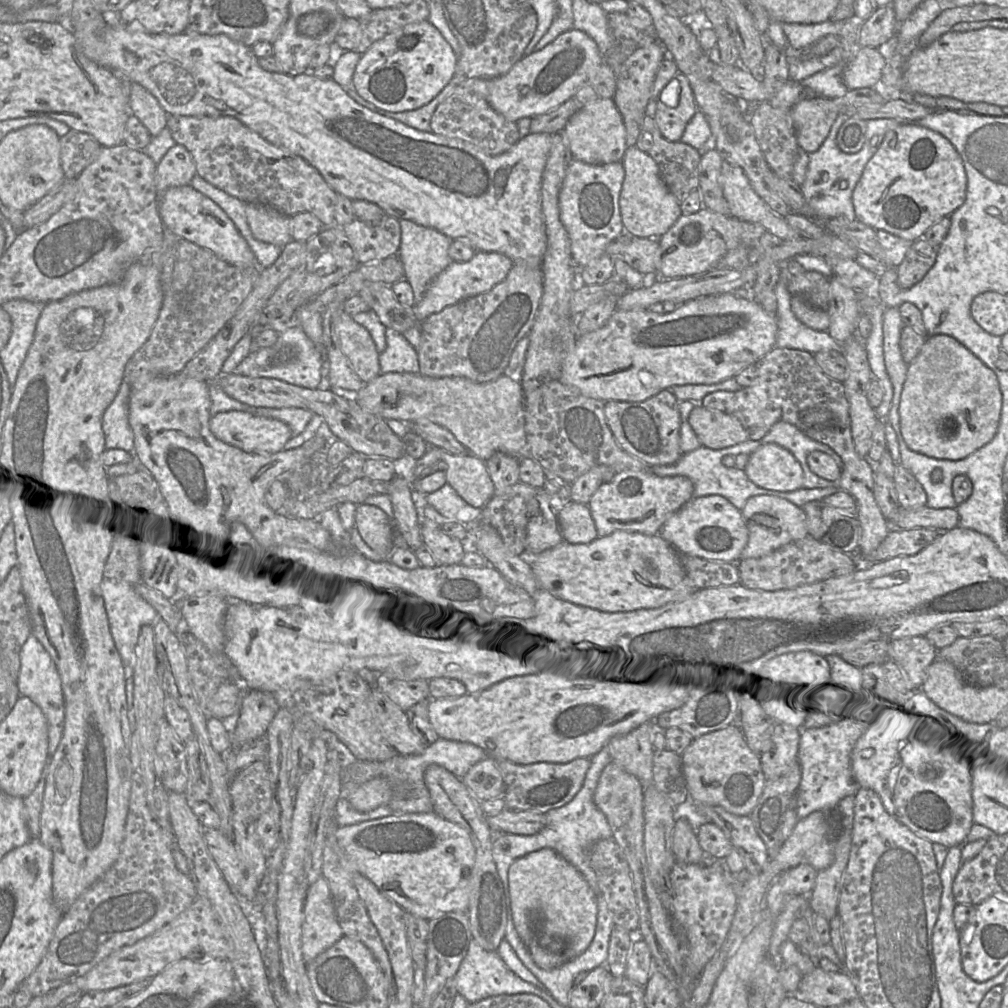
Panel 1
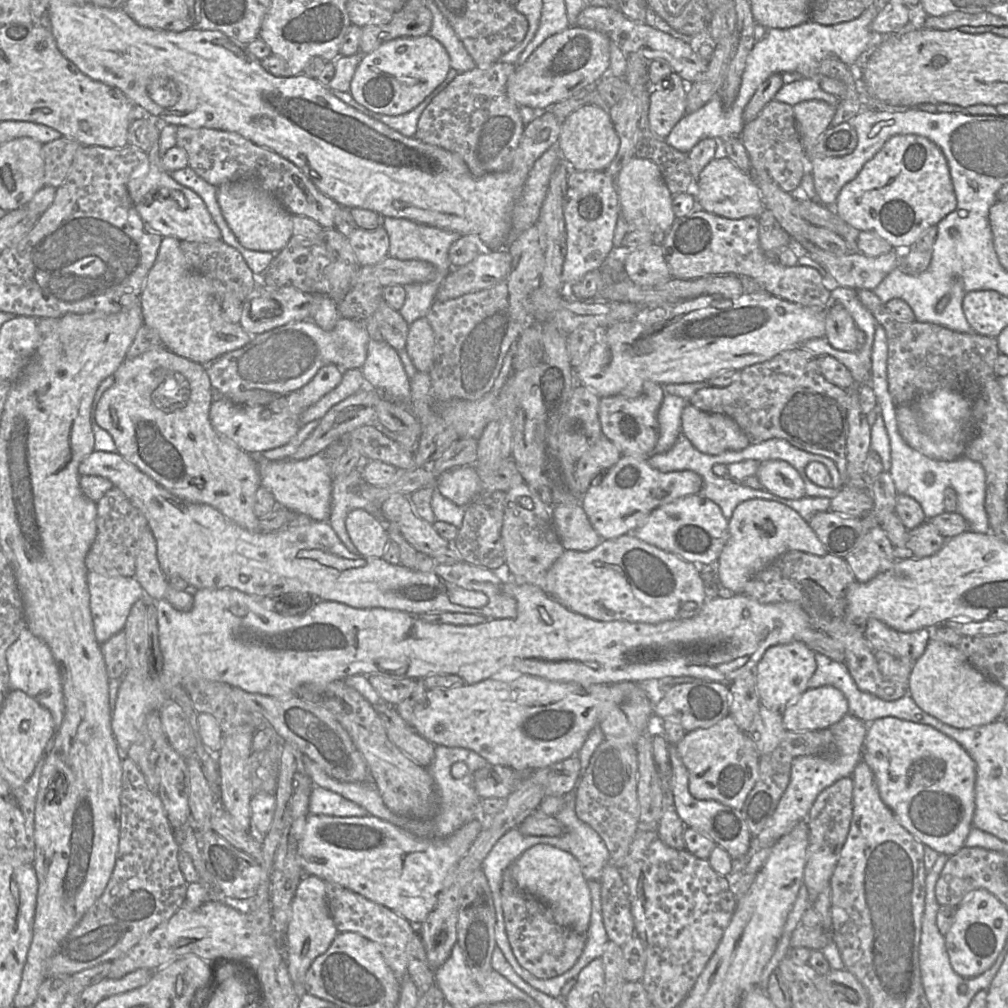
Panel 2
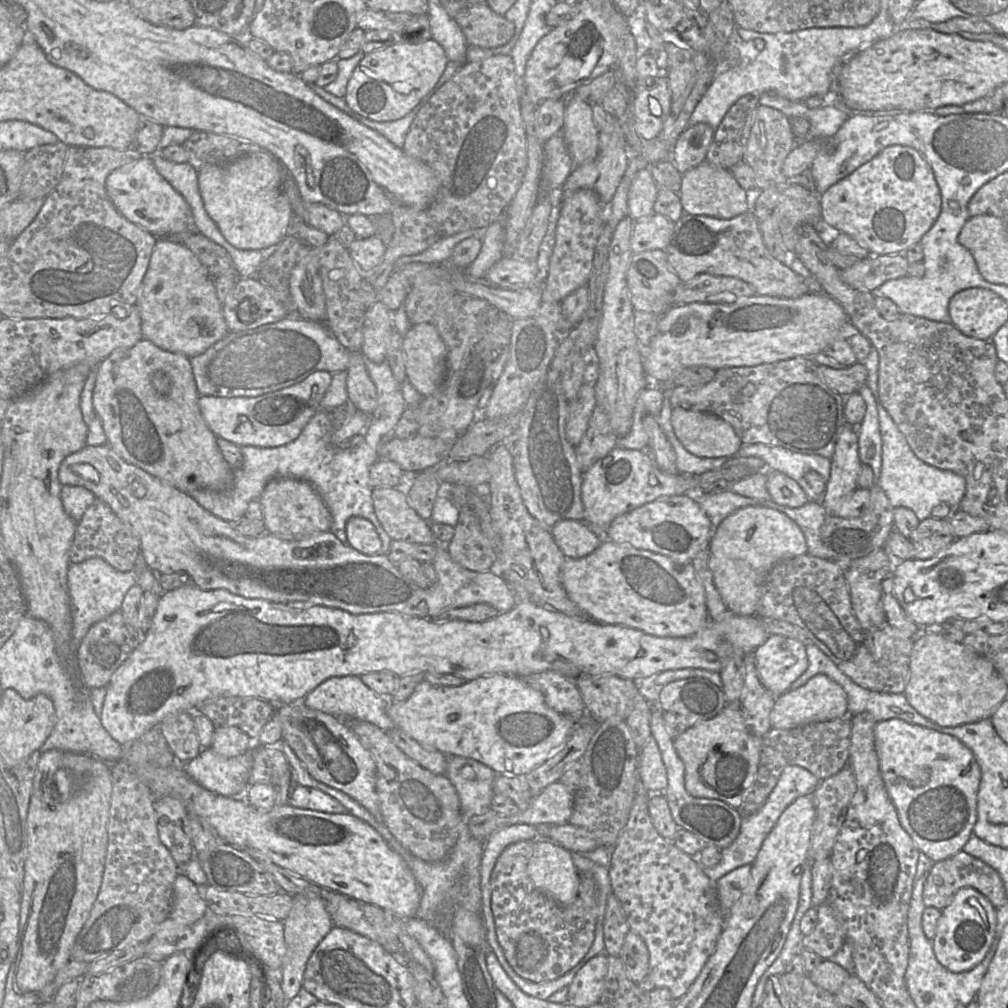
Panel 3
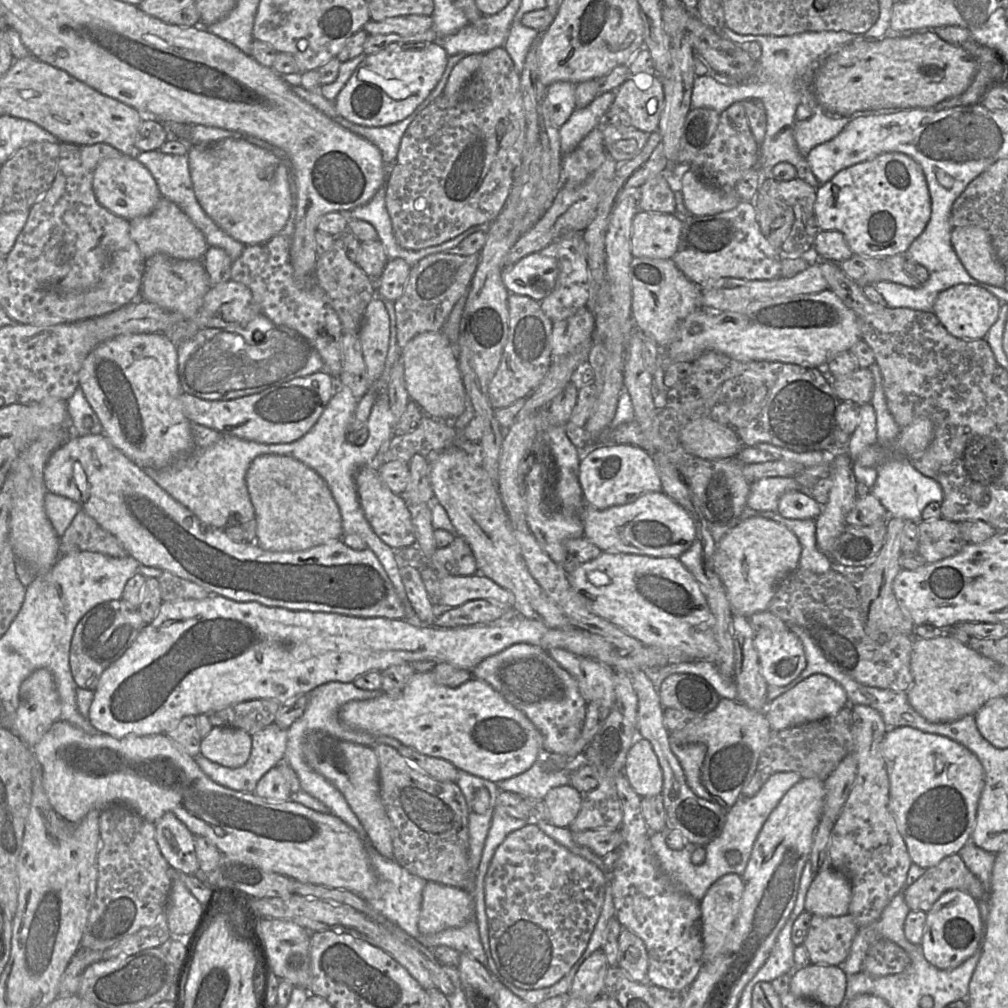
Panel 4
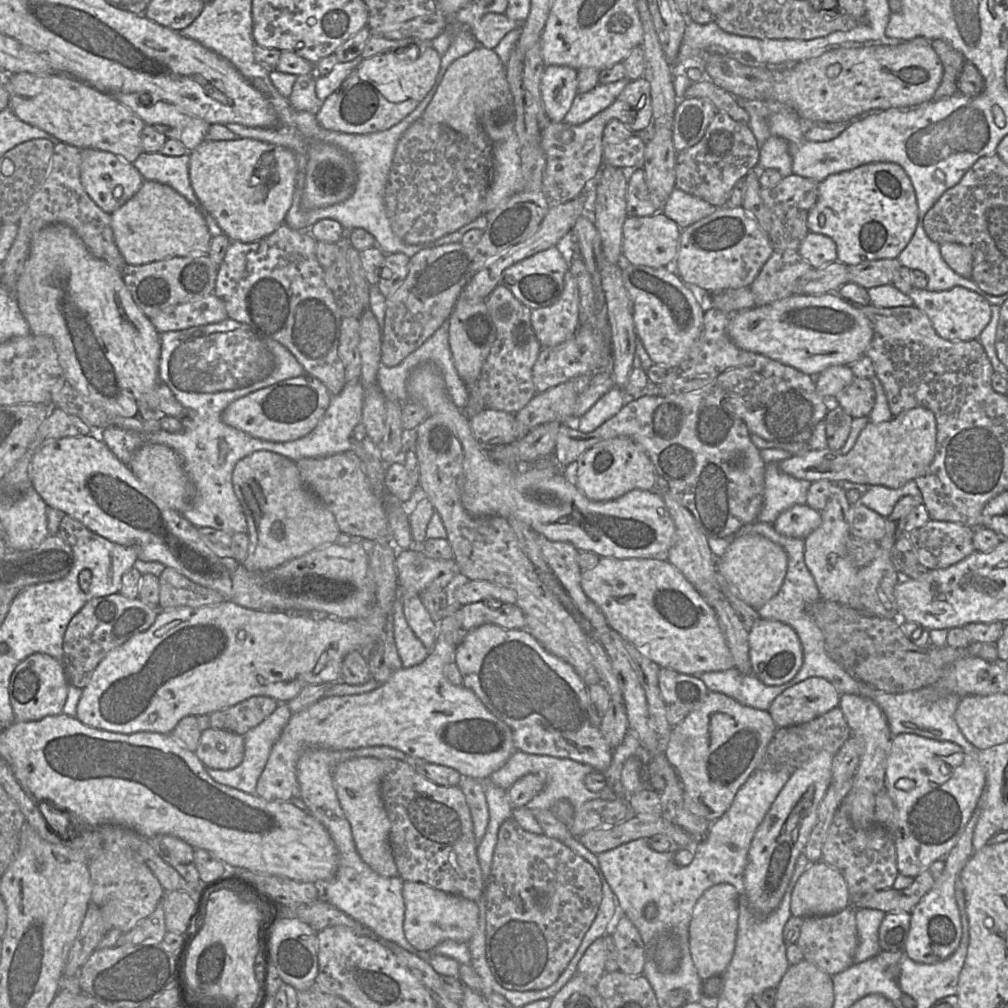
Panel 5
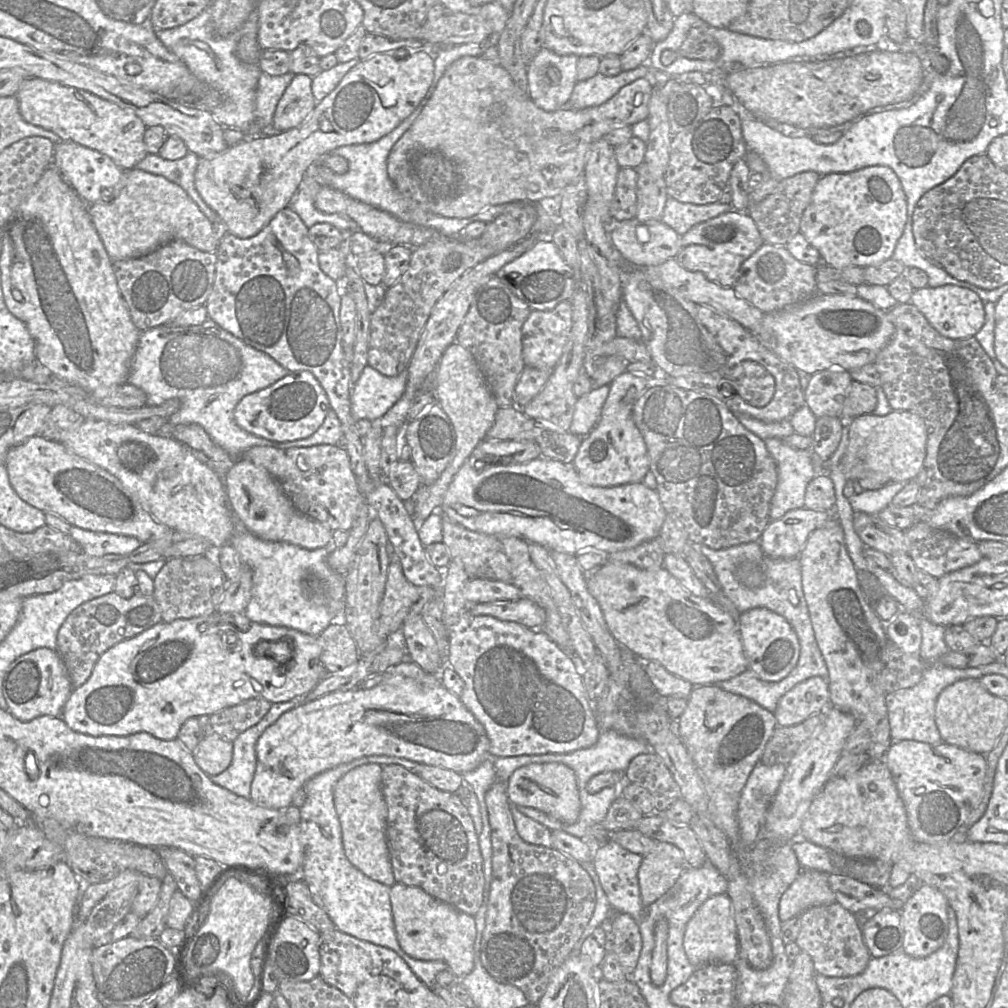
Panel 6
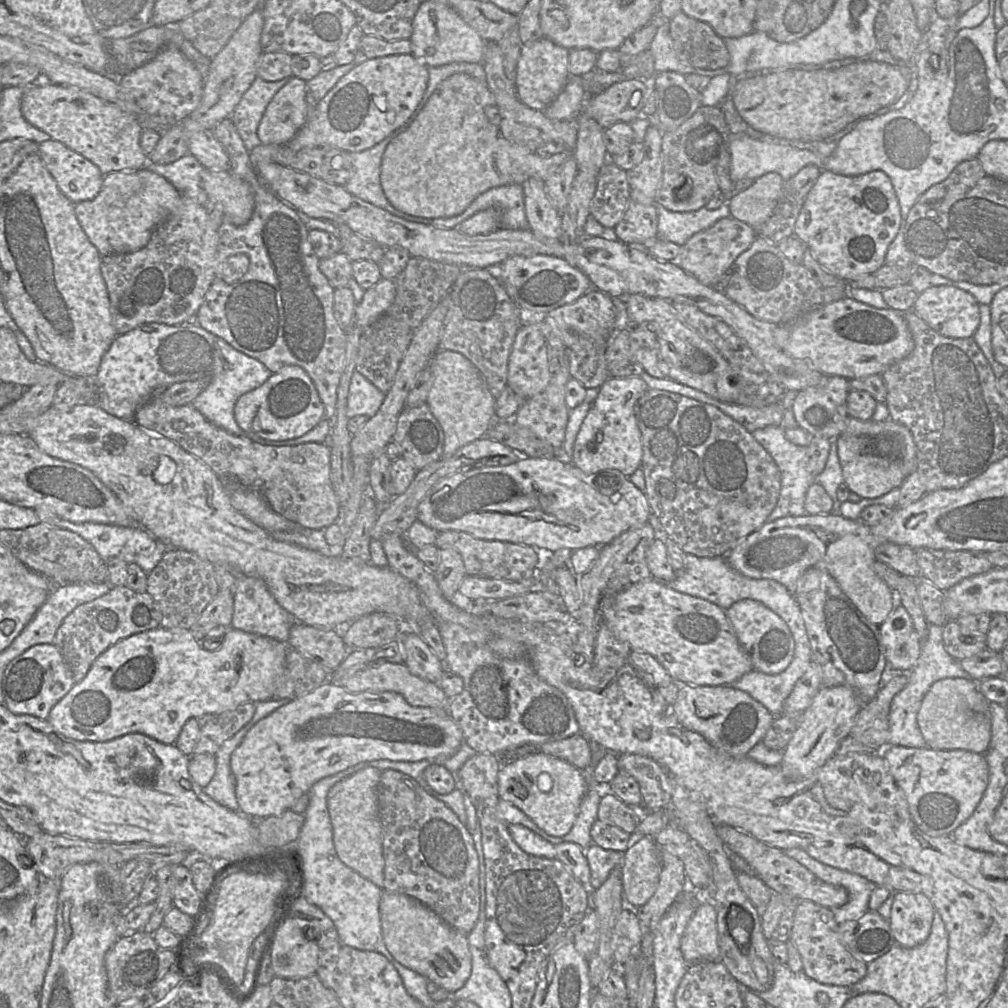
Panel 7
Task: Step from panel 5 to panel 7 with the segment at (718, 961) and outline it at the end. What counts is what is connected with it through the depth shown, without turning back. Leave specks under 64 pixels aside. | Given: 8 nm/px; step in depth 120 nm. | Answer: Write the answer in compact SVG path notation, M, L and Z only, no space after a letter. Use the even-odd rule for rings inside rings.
M704 900L696 909L682 937L681 950L689 964L720 960L717 907L711 900Z

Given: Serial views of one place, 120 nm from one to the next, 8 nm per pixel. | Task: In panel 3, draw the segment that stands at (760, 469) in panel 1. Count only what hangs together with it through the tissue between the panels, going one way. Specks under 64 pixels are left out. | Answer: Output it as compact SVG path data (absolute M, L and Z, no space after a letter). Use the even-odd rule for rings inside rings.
M769 471L766 487L772 500L779 505L798 508L810 501L803 488L781 472Z

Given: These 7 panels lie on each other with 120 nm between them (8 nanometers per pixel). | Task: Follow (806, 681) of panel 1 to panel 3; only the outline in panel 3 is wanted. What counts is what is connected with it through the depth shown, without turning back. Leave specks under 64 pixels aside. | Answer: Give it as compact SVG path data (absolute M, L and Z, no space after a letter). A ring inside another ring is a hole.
M772 634L754 650L755 665L762 684L778 697L808 667L806 646L791 637Z

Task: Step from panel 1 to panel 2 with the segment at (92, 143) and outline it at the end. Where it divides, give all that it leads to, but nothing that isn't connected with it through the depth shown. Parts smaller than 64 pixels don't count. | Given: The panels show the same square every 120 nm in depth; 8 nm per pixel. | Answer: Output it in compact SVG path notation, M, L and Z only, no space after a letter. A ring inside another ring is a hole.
M64 136L42 145L46 186L58 188L63 184L80 146L77 141Z

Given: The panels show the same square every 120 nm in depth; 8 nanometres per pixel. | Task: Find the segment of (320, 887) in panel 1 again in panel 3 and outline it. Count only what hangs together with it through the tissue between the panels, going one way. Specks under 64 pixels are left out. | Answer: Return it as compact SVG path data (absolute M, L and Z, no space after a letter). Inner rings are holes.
M316 894L294 895L292 909L283 923L286 954L280 970L280 982L285 998L288 1001L295 997L302 988L307 961L317 945L330 932L334 923L327 910L325 900Z

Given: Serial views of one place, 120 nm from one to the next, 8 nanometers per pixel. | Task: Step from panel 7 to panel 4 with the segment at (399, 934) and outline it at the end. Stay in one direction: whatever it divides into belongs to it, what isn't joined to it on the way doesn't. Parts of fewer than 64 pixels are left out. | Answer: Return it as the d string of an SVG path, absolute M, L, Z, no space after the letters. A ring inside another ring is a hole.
M427 882L422 892L419 932L427 935L463 926L474 917L474 903L465 890Z

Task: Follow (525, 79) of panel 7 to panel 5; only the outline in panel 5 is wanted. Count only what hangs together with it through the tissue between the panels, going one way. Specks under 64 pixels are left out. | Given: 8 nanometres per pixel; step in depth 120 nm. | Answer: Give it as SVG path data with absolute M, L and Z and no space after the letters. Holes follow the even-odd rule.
M561 65L545 66L541 77L541 97L552 122L564 122L577 91L577 70Z

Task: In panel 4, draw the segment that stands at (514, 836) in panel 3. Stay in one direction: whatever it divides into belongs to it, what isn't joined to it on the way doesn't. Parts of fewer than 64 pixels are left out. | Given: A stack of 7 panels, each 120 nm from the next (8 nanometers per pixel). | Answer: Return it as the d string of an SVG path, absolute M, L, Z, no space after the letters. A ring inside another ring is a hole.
M494 807L491 823L485 838L479 866L476 873L476 877L479 877L479 880L484 880L489 863L499 844L509 833L526 825L528 825L526 820L509 816L502 807Z

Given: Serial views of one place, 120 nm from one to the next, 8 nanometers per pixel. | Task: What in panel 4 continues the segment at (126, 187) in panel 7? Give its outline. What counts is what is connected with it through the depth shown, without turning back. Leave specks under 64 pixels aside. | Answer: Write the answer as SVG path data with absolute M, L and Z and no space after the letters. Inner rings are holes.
M164 197L150 214L128 221L130 236L146 259L162 253L174 259L201 260L208 248L203 233L178 205Z

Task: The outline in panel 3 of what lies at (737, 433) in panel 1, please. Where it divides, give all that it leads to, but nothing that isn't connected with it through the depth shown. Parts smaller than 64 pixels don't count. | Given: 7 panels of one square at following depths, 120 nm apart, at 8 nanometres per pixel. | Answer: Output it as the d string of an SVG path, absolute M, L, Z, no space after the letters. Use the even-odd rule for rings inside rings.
M676 407L671 421L681 443L697 456L731 456L744 445L732 425L714 413Z

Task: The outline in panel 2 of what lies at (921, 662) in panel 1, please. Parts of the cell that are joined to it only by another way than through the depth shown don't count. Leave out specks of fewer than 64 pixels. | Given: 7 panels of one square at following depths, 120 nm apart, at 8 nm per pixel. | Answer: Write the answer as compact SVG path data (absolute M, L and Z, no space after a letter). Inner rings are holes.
M875 618L866 622L863 632L873 651L885 651L896 656L903 656L912 662L923 655L932 638L931 629L899 632Z

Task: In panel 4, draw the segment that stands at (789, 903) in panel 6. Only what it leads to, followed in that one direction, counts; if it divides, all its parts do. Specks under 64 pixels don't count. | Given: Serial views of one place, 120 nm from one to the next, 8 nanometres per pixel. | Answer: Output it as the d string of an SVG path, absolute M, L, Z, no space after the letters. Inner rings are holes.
M828 868L815 874L805 898L804 911L818 916L848 914L851 886L839 871Z

